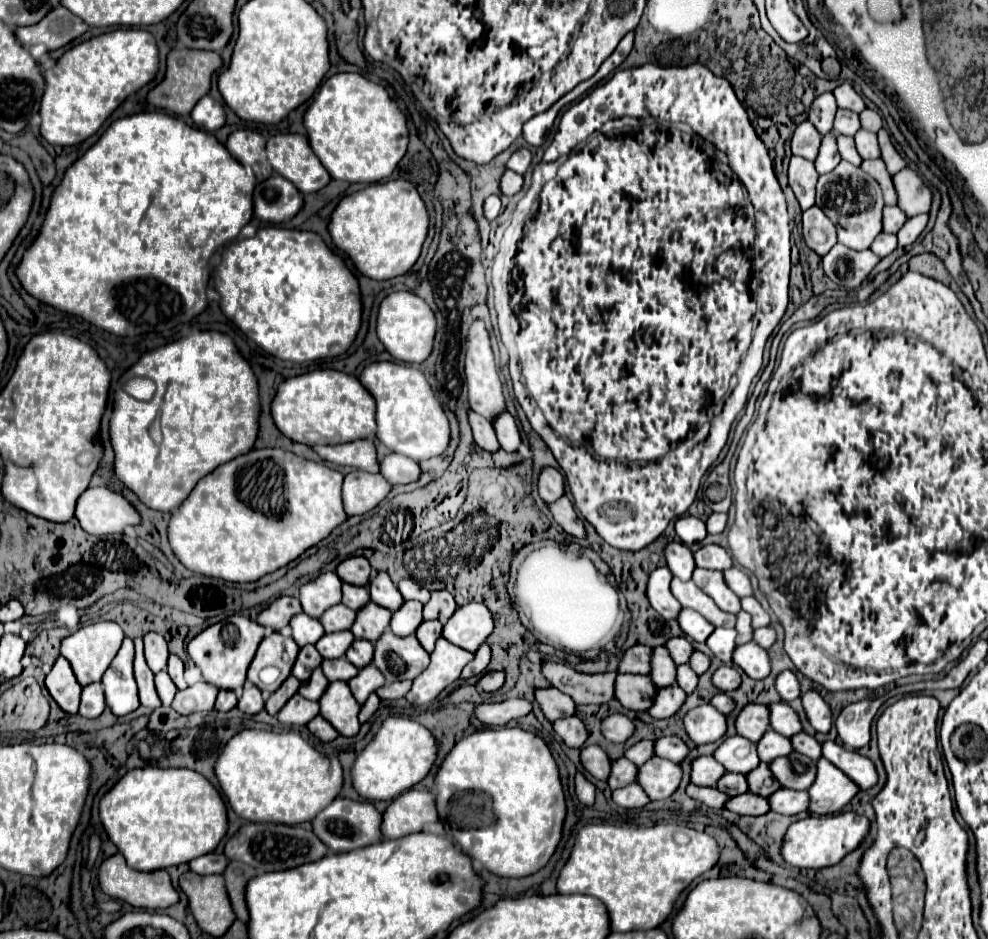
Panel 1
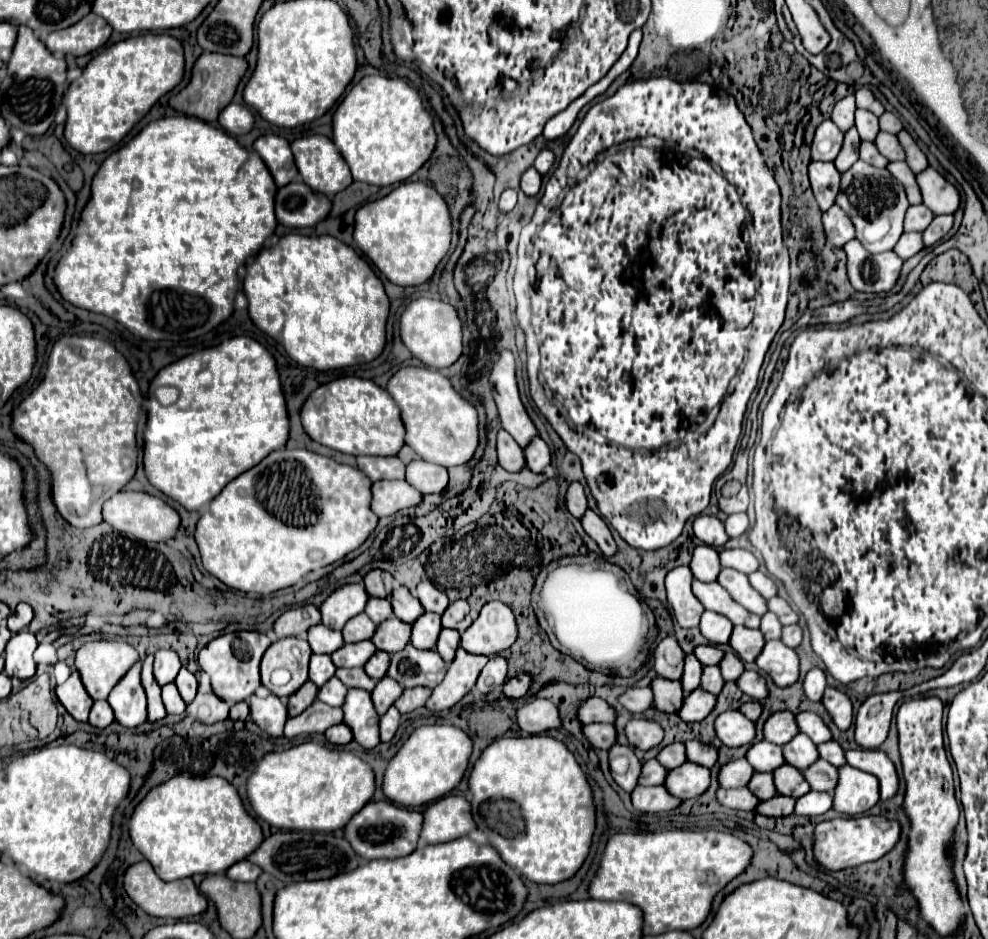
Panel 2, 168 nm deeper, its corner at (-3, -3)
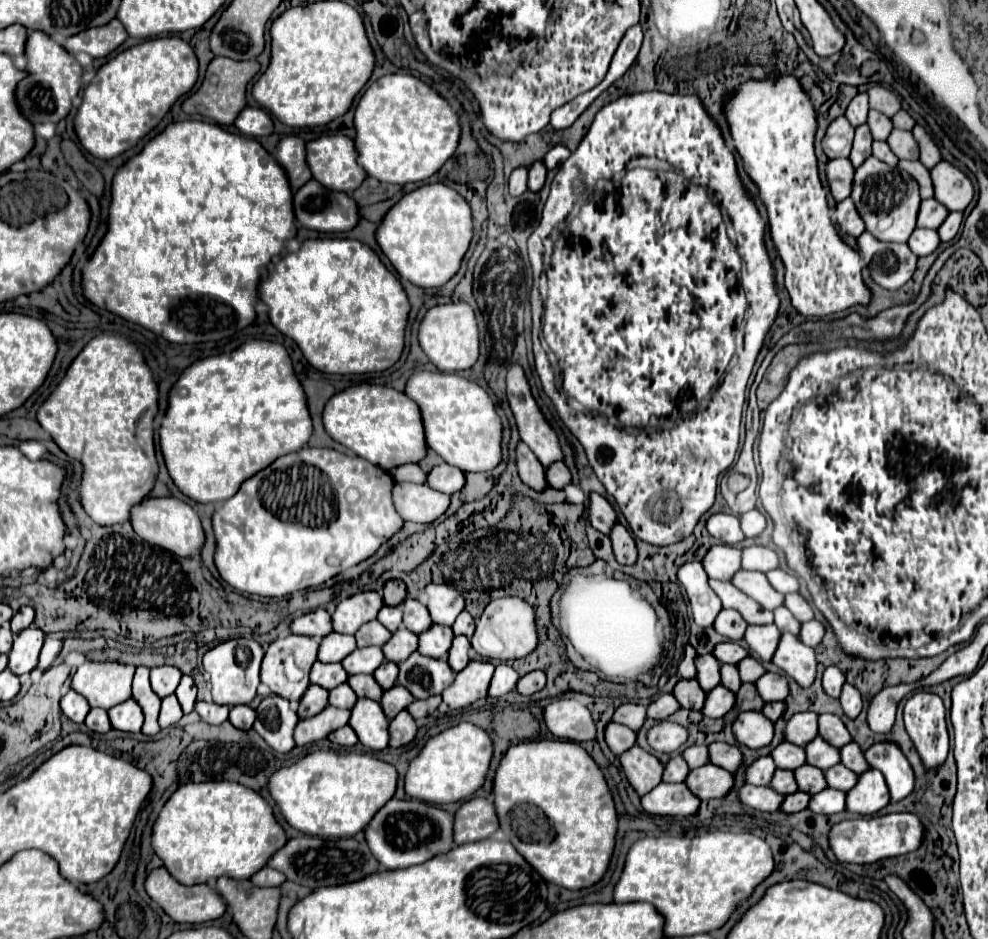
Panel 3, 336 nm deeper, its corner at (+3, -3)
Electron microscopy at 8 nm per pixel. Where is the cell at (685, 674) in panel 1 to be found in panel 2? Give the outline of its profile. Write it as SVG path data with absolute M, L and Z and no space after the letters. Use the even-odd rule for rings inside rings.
M714 665L714 667L704 667L704 673L702 673L702 679L700 679L700 687L712 695L718 695L720 689L724 685L724 679L720 677L720 669Z

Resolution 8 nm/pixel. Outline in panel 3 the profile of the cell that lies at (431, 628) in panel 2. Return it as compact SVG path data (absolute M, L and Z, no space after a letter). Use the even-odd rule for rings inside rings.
M432 625L426 633L420 633L418 653L434 659L446 659L446 653L450 651L450 641L454 641L454 633L450 627Z

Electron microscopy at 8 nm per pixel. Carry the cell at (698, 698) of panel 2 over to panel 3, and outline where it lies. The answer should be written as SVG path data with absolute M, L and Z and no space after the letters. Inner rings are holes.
M720 685L708 693L702 713L716 719L716 717L724 717L734 705L736 705L736 693Z

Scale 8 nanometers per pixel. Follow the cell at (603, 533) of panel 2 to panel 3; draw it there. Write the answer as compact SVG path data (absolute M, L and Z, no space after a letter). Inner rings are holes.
M616 525L610 533L612 545L614 545L614 555L616 561L622 565L634 565L638 559L638 549L636 549L636 539L624 525Z

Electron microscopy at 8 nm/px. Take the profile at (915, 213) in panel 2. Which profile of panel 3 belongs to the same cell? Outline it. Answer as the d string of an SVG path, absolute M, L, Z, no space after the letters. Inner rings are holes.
M924 199L920 213L918 213L918 227L928 227L928 229L938 229L942 221L948 217L948 209L942 207L940 201L936 199Z

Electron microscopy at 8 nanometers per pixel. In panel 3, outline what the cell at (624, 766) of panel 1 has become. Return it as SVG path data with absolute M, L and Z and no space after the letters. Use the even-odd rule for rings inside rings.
M680 753L674 755L668 763L666 763L666 771L664 771L664 781L668 783L674 783L674 781L686 781L690 773L690 767L682 761Z

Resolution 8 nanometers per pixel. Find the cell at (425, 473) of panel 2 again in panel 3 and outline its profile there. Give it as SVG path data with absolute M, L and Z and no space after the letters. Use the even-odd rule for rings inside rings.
M442 463L438 467L434 467L428 473L428 487L442 491L442 493L456 493L466 485L466 477L458 467L450 467L448 463Z

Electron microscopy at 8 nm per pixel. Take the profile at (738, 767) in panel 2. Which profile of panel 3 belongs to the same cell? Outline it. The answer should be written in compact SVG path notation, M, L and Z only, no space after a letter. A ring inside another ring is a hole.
M760 757L752 765L746 767L746 779L752 785L770 785L770 777L774 777L774 771L778 767L774 765L774 759Z

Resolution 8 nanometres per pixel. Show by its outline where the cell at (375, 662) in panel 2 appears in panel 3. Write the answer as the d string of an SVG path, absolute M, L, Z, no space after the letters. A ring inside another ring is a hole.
M384 661L384 663L376 669L376 673L374 673L374 679L380 683L382 689L394 687L396 677L398 677L398 665L396 665L396 663L390 663L390 661Z

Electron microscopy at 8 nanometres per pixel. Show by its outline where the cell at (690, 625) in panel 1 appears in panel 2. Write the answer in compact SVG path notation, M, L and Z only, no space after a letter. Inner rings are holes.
M704 611L700 617L700 625L698 625L700 633L714 645L726 645L728 637L732 633L732 623L712 611Z

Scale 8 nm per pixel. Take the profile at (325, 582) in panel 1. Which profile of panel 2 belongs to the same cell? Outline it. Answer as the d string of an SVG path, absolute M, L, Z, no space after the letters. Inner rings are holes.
M346 583L334 589L318 607L322 615L322 625L330 629L342 629L348 619L364 611L366 601L366 589L360 583Z

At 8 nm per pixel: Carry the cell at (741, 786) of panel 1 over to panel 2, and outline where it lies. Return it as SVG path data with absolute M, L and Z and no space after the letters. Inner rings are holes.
M754 773L752 781L748 781L746 787L752 789L752 793L756 793L756 797L760 797L762 801L766 801L766 799L776 795L772 773Z

